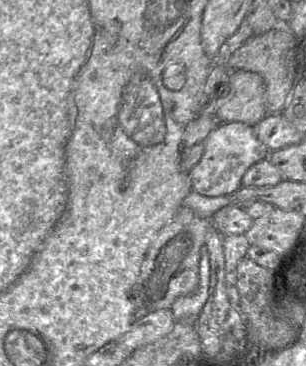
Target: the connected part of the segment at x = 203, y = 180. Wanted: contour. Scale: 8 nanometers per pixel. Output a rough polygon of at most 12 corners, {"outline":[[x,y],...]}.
{"outline":[[219,123],[189,177],[207,197],[232,194],[270,151],[254,126]]}

